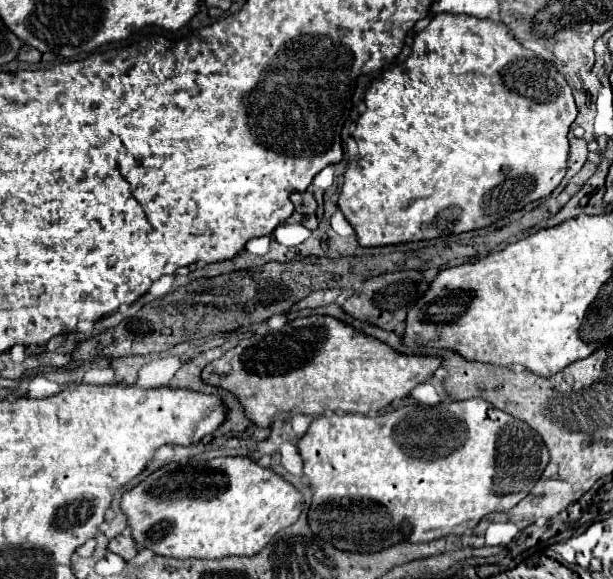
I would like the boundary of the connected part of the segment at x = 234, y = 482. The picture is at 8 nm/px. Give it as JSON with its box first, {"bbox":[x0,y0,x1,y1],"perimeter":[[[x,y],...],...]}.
{"bbox":[122,456,304,558],"perimeter":[[[250,456],[236,458],[214,458],[208,462],[192,462],[188,466],[166,464],[152,472],[136,488],[124,492],[122,510],[132,526],[132,536],[140,548],[150,548],[160,556],[172,558],[226,558],[226,556],[254,556],[258,554],[276,532],[292,526],[304,510],[304,494],[298,492],[290,482],[262,468]]]}

